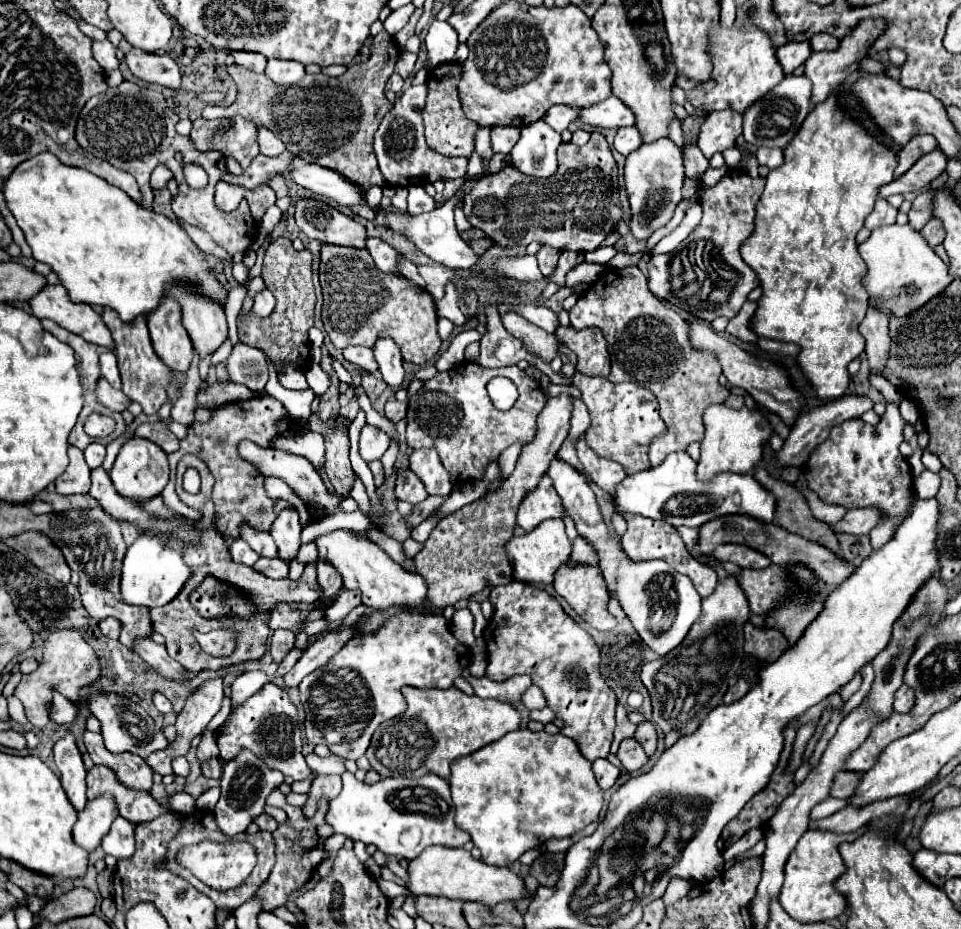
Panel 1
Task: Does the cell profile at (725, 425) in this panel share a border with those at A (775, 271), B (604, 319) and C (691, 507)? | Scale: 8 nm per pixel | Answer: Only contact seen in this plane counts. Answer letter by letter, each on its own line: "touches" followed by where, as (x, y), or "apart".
A: apart
B: touches (702, 416)
C: touches (699, 479)

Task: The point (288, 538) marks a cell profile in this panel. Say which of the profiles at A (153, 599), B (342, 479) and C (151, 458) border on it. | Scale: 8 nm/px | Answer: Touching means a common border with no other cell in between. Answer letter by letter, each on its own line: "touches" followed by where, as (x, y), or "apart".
A: apart
B: apart
C: apart

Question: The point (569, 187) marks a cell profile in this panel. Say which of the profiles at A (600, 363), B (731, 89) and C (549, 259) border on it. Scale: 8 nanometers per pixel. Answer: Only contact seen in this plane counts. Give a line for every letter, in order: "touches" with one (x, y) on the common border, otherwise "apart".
A: apart
B: apart
C: touches (552, 246)

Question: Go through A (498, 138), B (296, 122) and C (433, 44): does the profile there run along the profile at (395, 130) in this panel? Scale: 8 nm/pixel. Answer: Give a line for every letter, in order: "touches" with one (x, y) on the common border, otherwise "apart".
A: apart
B: touches (373, 148)
C: apart

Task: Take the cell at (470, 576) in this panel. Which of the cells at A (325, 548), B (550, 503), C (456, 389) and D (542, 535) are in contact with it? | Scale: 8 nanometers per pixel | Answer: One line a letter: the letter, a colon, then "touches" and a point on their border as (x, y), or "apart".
A: touches (426, 587)
B: touches (524, 496)
C: touches (535, 425)
D: touches (507, 557)

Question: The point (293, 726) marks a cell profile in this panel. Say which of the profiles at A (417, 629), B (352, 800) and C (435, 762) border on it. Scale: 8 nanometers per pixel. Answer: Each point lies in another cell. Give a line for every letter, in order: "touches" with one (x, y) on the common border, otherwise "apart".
A: touches (302, 728)
B: apart
C: apart

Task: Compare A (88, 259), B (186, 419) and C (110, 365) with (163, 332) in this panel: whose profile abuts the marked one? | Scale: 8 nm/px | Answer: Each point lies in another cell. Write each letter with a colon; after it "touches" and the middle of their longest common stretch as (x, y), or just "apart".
A: touches (157, 305)
B: touches (191, 361)
C: apart

